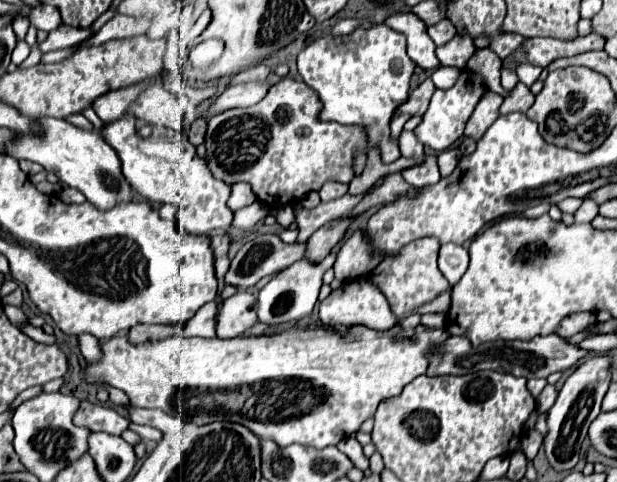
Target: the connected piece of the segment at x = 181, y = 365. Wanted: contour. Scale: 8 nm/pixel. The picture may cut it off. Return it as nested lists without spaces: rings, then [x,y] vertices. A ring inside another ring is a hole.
[[[292,326],[280,334],[258,338],[238,336],[232,340],[206,340],[170,336],[144,344],[132,344],[126,336],[114,336],[102,342],[102,356],[86,364],[84,380],[88,384],[114,386],[126,392],[132,406],[158,408],[186,422],[212,424],[214,420],[232,420],[260,438],[272,438],[278,446],[296,442],[302,446],[326,448],[352,436],[366,418],[374,416],[380,402],[398,396],[410,380],[424,374],[430,344],[440,344],[448,338],[446,330],[430,332],[418,326],[414,340],[394,340],[398,328],[400,326],[388,332],[376,332],[366,326],[352,326],[348,336],[342,338],[330,328],[308,330],[304,326]]]

